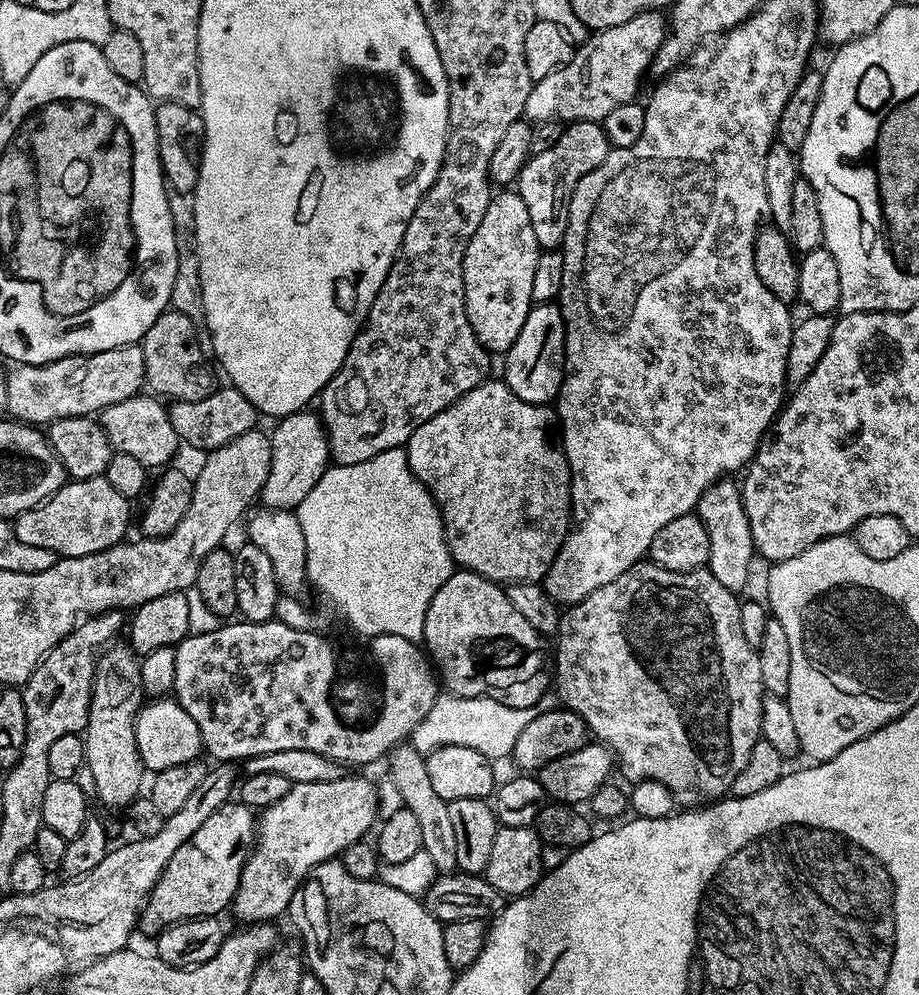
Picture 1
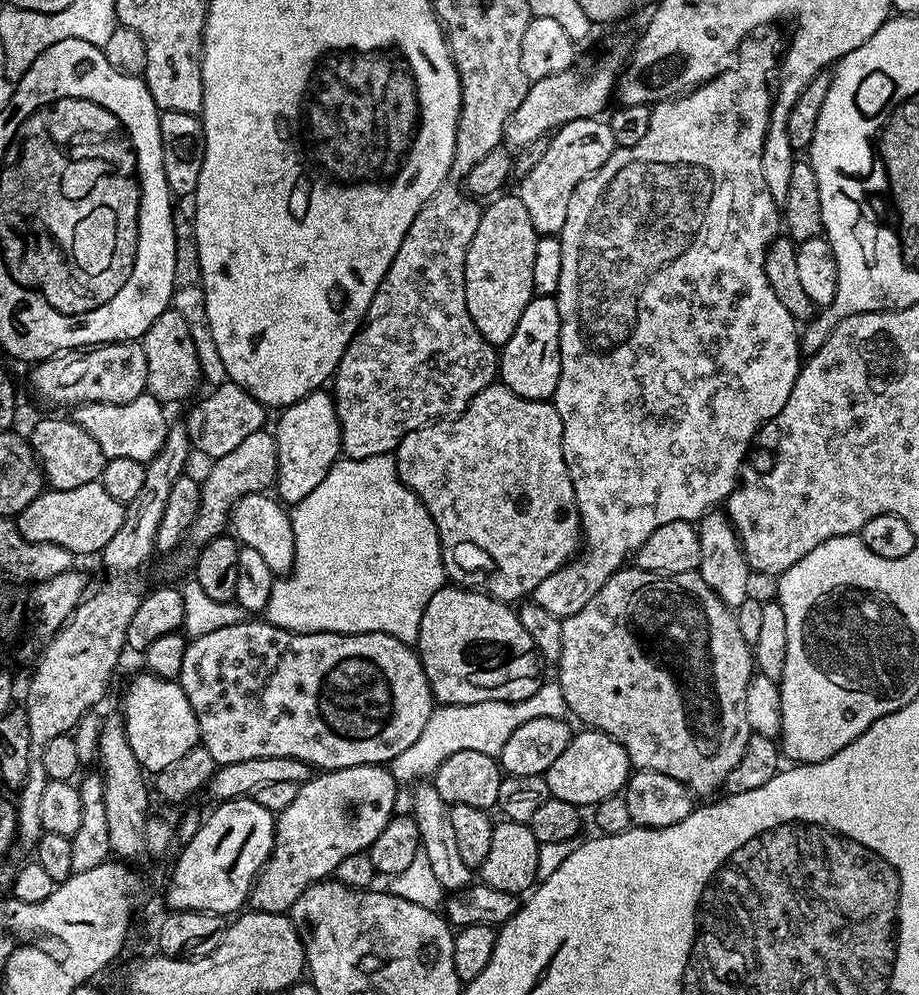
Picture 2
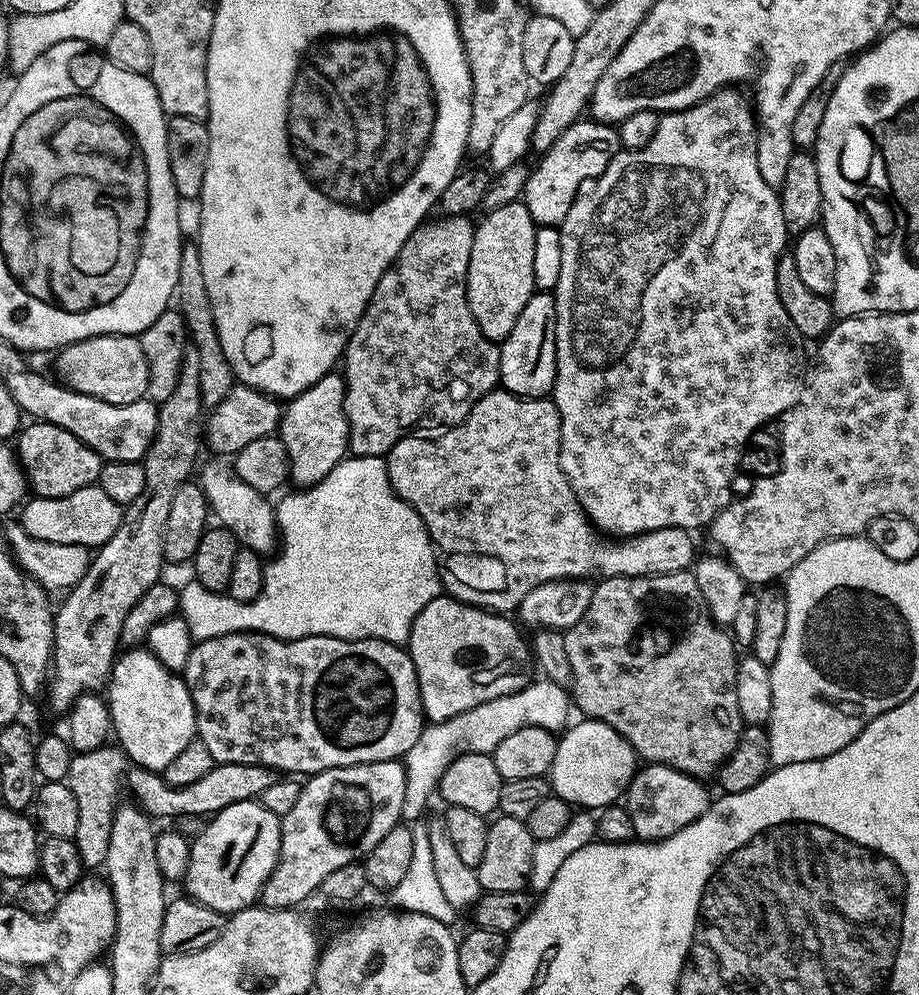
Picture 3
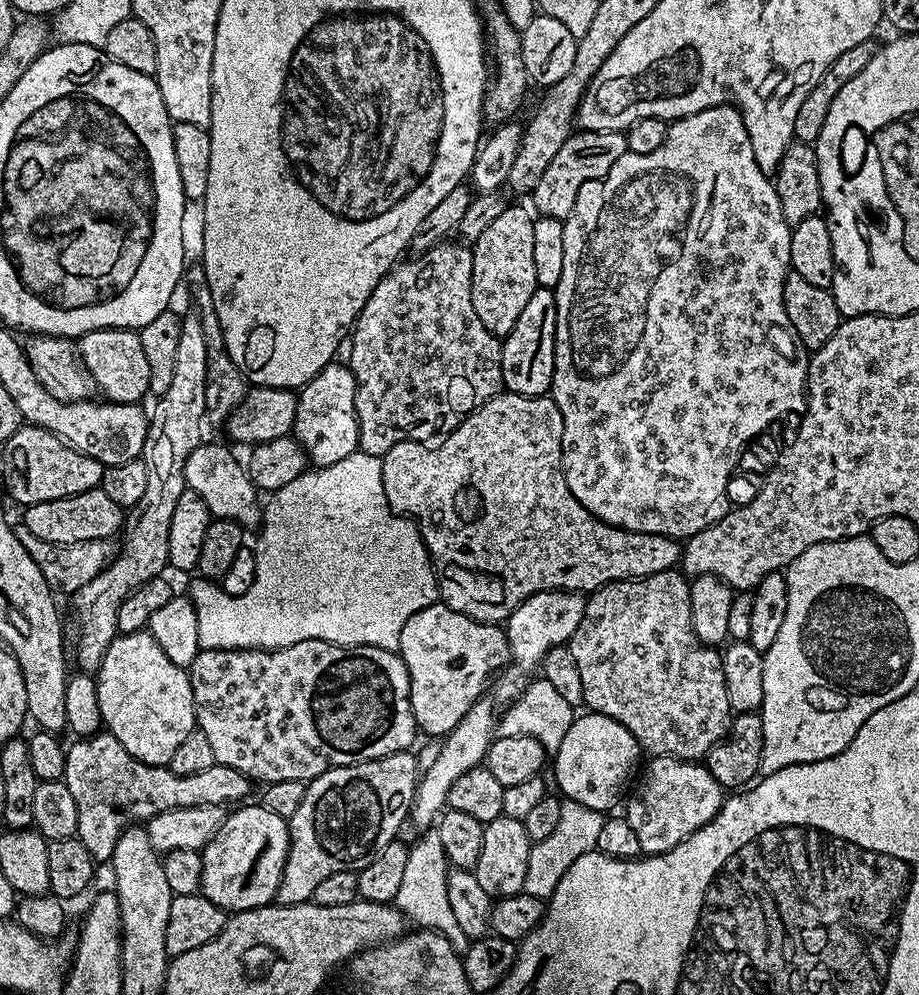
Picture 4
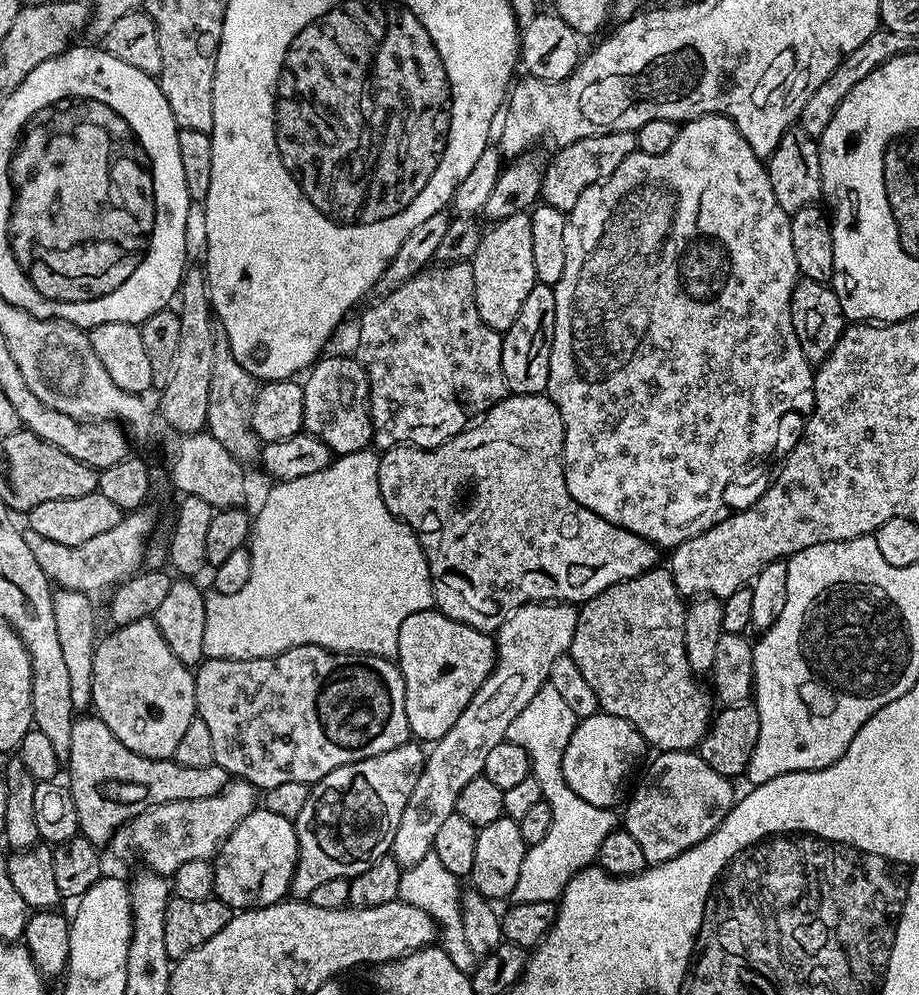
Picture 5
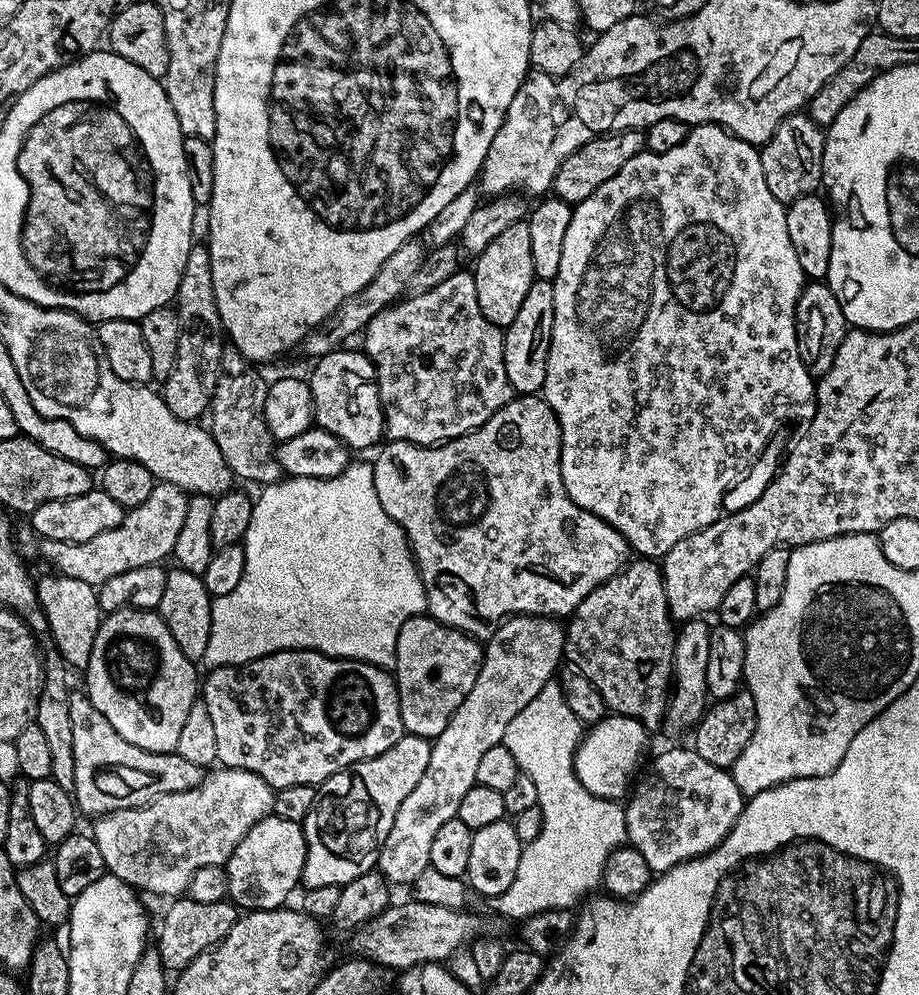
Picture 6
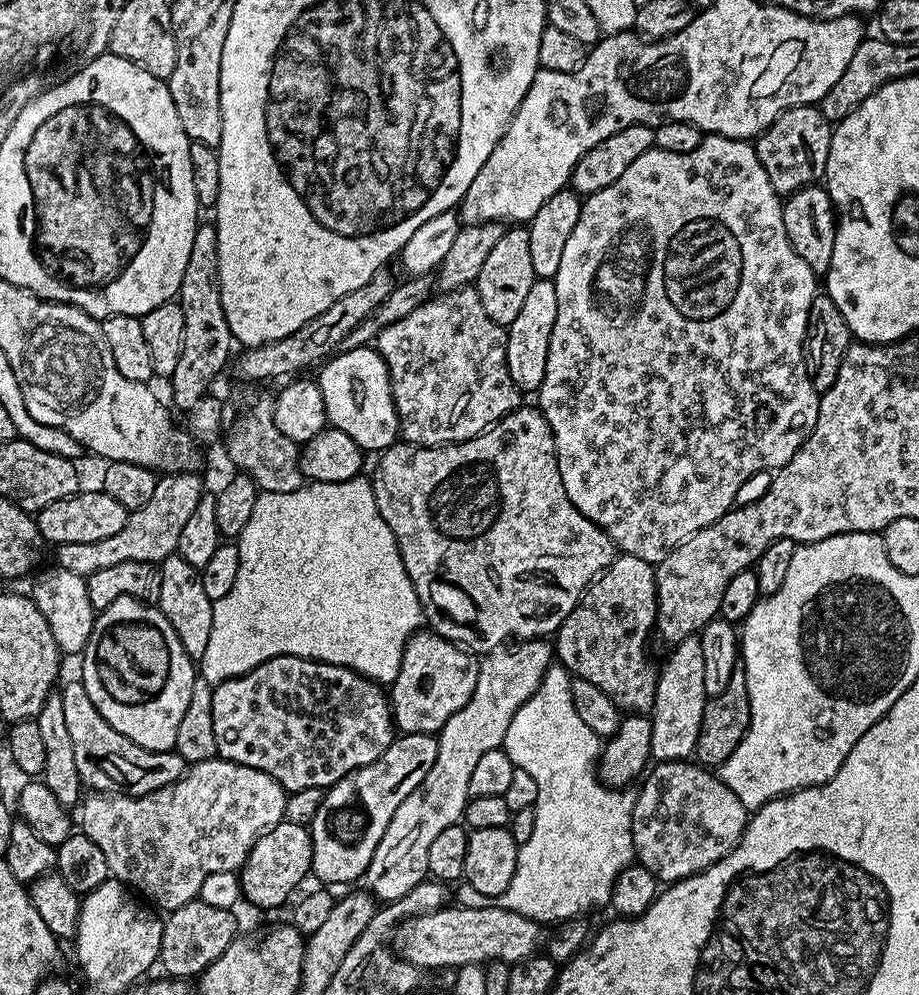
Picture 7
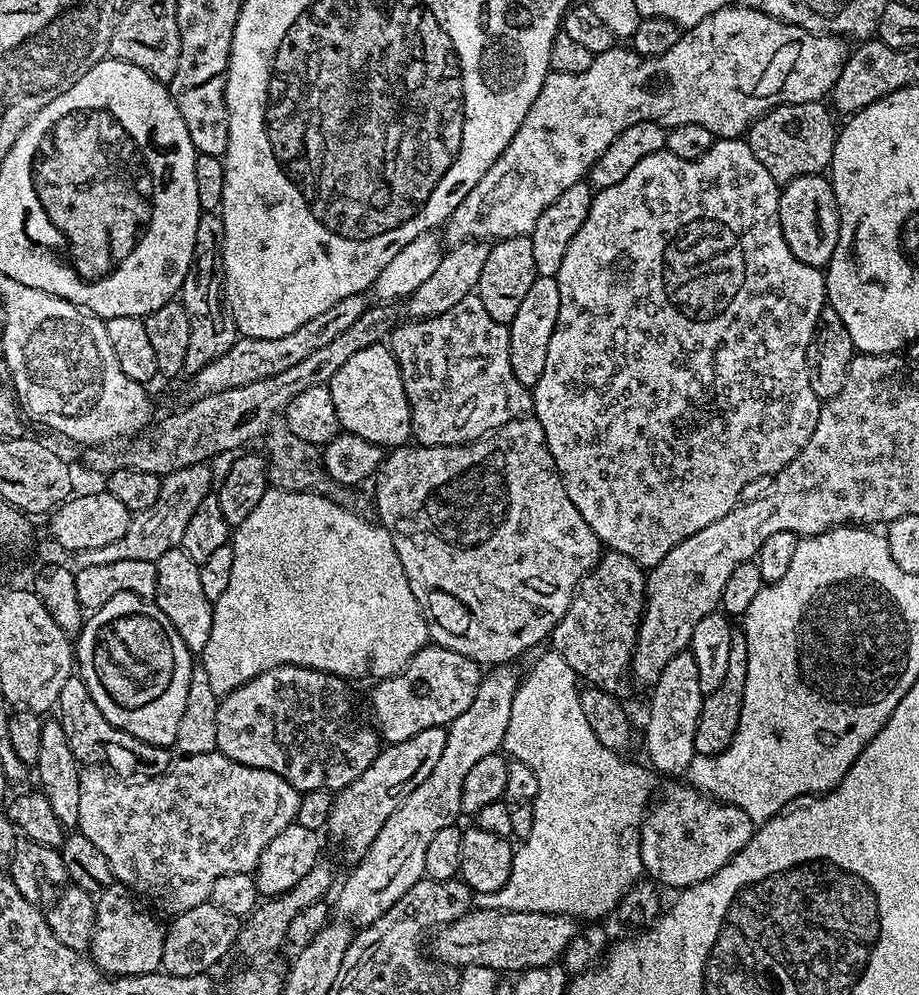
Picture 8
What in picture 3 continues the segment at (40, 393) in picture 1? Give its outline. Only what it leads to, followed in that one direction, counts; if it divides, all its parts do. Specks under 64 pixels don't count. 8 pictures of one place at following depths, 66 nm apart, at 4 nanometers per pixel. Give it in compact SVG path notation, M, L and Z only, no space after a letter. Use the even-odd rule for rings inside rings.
M91 336L73 344L65 344L59 349L56 368L60 371L59 379L74 392L90 394L102 398L102 402L111 404L129 404L145 399L148 394L148 367L146 354L142 354L139 339L134 336Z

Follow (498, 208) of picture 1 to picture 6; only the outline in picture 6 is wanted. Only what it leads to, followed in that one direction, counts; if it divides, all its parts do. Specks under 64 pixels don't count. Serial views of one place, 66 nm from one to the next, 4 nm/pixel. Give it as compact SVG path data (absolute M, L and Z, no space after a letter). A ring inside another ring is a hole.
M527 223L509 226L504 233L498 234L498 238L494 238L494 242L490 242L490 246L486 246L486 250L482 250L482 254L475 257L474 264L478 306L482 306L482 314L494 326L506 330L510 322L514 322L532 281L536 279Z

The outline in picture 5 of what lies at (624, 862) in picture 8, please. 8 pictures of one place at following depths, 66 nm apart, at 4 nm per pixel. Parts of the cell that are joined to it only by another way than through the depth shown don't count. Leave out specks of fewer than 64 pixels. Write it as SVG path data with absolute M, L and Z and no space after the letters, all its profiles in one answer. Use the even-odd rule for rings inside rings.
M548 683L541 686L538 694L534 694L534 698L530 698L530 706L526 706L526 710L522 710L522 714L518 714L514 722L510 722L510 730L506 738L526 750L532 763L531 775L538 778L542 786L543 800L550 806L550 830L546 838L542 838L542 842L531 845L528 849L526 858L522 862L522 874L518 874L518 886L514 886L511 895L515 903L559 901L570 878L578 875L582 869L589 867L595 861L598 846L602 846L602 838L606 838L606 834L610 834L612 829L617 827L618 816L617 814L615 816L615 811L611 807L599 808L586 802L567 785L566 778L563 777L563 754L566 752L568 739L574 734L577 723L574 710L566 707L566 701L554 691L554 686Z

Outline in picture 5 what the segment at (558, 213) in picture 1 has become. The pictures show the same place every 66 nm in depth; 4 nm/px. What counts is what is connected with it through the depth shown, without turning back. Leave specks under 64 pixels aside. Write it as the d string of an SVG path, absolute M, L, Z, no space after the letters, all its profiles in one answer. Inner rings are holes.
M615 132L601 136L587 136L573 144L565 144L559 149L556 157L547 161L542 178L540 200L554 206L554 210L568 213L574 210L578 198L582 198L582 190L592 184L598 184L604 177L614 174L618 166L630 153L637 151L635 132Z

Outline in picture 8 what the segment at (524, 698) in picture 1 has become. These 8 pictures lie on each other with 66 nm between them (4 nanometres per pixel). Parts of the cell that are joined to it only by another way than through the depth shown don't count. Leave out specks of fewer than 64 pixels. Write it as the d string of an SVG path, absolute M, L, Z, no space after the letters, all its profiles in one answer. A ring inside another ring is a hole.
M429 643L418 654L414 654L411 662L397 676L387 677L375 685L372 712L376 715L375 723L383 743L389 745L406 742L406 738L414 738L414 734L422 734L422 730L443 728L451 724L454 718L458 718L458 714L462 714L462 710L466 710L466 706L470 706L470 702L474 702L474 694L478 694L481 679L481 665L440 644Z

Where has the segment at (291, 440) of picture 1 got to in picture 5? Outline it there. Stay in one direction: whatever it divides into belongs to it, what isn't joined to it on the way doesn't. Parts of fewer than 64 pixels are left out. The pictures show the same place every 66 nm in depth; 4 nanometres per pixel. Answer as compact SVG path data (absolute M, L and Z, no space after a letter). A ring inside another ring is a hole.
M328 356L316 361L304 386L304 427L336 456L365 451L372 444L372 419L368 413L368 375L360 361L348 356Z

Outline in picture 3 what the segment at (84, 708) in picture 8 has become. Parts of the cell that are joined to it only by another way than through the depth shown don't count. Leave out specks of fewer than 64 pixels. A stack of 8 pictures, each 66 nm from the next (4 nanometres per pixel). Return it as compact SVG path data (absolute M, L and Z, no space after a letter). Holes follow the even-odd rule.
M103 746L89 752L77 752L73 755L68 771L67 785L70 790L74 790L74 799L78 802L78 830L75 834L78 854L82 854L82 862L85 869L99 869L106 862L106 849L110 847L110 826L114 822L114 814L121 803L120 791L124 788L124 775L127 774L128 784L132 787L132 792L137 796L139 807L145 809L149 816L159 818L159 816L204 816L211 818L217 812L222 811L226 806L234 806L234 802L246 802L255 800L262 794L262 790L267 790L269 786L274 786L274 782L281 780L281 773L273 772L266 766L257 764L216 764L210 770L210 774L202 774L198 782L190 782L190 786L170 786L163 775L158 772L151 772L145 768L130 767L130 761L119 747Z

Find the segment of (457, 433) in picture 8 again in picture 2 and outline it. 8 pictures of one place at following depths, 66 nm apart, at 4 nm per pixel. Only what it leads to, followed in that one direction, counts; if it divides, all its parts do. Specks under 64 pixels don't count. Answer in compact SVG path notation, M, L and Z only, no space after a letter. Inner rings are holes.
M452 182L445 183L418 210L414 222L410 222L410 230L406 230L406 238L402 238L402 246L396 248L394 262L388 264L388 272L380 279L378 290L368 307L368 315L360 325L350 346L342 354L340 364L336 368L334 383L330 391L336 401L336 413L340 423L340 447L343 455L349 460L365 460L371 456L387 456L395 453L397 446L406 434L423 428L424 425L445 418L457 416L466 410L469 402L483 390L494 383L498 376L498 352L482 334L478 334L478 326L470 318L470 310L466 310L466 286L464 285L464 271L466 270L466 250L470 250L470 238L474 238L474 230L478 230L478 222L482 211L481 205L468 192L456 189Z

